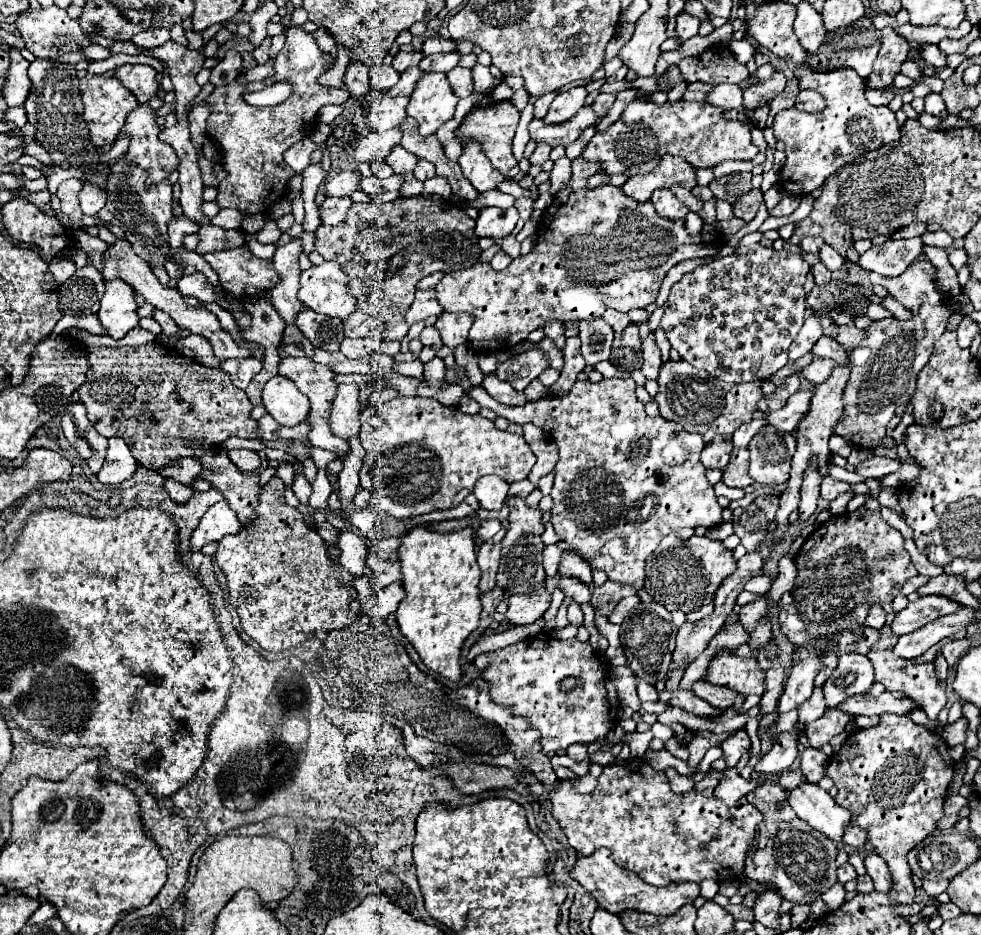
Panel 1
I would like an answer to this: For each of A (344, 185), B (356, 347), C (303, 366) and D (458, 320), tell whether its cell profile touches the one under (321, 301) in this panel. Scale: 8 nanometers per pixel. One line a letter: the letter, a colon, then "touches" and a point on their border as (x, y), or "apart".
A: apart
B: apart
C: apart
D: apart

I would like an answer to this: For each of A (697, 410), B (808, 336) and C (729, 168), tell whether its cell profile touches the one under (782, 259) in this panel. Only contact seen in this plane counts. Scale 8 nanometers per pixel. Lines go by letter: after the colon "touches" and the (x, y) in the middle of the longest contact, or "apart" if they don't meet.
A: touches (716, 377)
B: touches (794, 337)
C: apart

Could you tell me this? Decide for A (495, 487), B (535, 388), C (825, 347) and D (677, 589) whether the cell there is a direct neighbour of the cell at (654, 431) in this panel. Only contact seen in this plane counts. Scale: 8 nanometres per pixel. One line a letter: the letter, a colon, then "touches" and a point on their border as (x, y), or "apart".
A: apart
B: touches (537, 400)
C: apart
D: touches (644, 566)

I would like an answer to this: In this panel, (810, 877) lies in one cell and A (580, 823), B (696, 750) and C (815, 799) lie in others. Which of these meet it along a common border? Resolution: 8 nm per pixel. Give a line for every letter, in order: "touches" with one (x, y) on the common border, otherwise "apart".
A: touches (756, 830)
B: apart
C: touches (807, 822)

